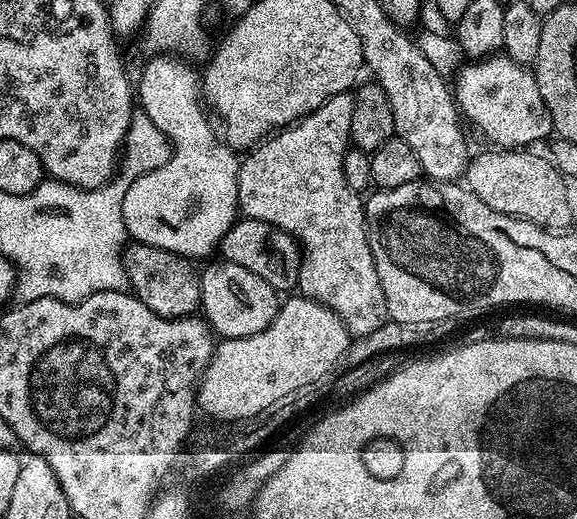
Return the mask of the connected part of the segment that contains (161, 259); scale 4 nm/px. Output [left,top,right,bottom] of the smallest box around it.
[122,242,202,318]

